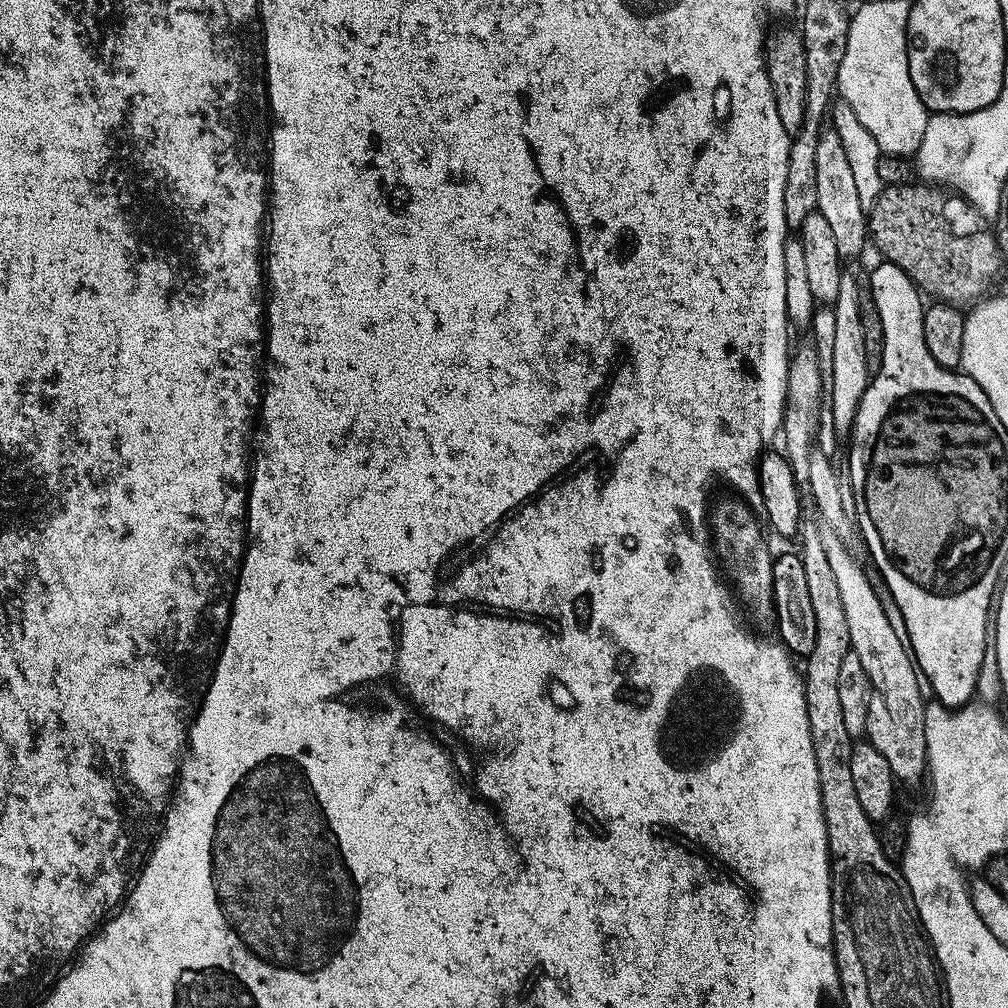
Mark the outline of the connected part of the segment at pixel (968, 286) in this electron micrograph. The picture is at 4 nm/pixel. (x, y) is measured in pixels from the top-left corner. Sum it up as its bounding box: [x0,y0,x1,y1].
[867,188,1001,306]

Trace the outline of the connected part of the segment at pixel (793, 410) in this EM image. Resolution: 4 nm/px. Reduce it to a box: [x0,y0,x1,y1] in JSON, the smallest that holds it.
[780,344,822,483]

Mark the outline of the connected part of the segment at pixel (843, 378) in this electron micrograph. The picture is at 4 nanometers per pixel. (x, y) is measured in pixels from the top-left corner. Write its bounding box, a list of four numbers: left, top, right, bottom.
[831,275,870,437]

